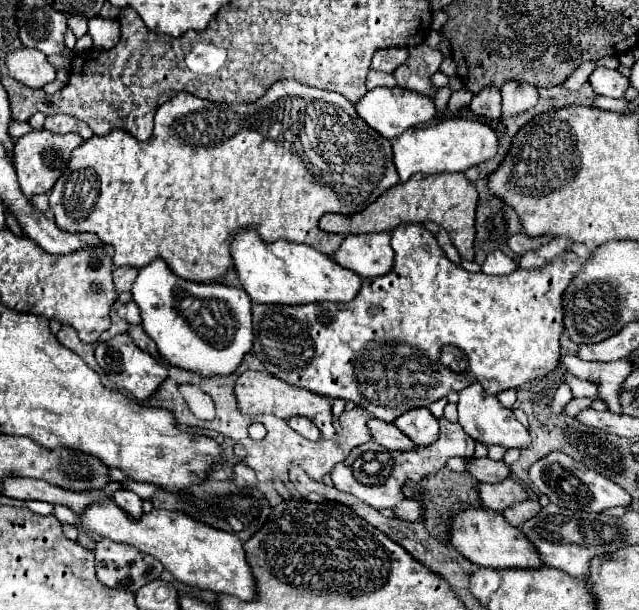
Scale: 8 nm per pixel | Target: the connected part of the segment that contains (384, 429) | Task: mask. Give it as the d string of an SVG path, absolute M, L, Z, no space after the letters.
M369 420L369 430L373 434L373 438L387 450L415 450L415 442L407 440L407 436L403 436L403 432L399 432L399 428L395 428L393 422L383 422L383 420Z

